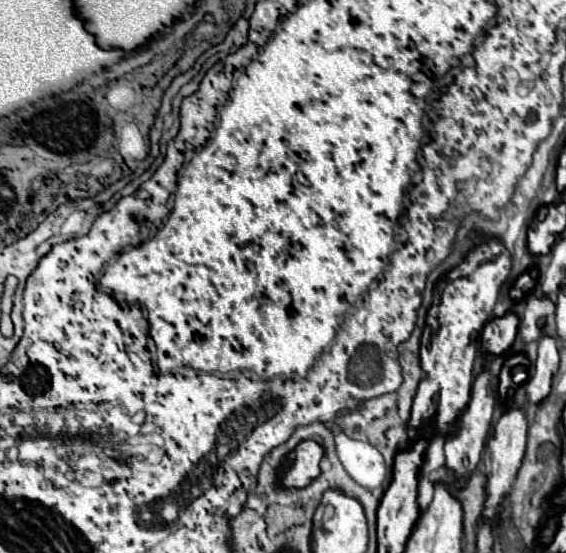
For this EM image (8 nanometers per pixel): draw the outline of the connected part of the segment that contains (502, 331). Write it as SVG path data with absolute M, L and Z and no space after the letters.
M507 313L485 325L481 333L481 353L483 355L505 355L509 353L517 335L517 317Z

